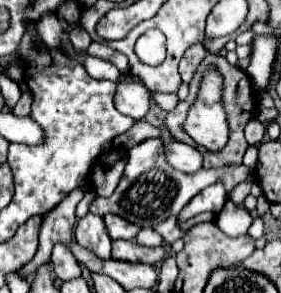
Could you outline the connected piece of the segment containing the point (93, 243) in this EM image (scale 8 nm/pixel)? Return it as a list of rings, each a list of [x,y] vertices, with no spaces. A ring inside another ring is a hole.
[[[86,214],[76,224],[76,242],[86,250],[94,252],[98,258],[110,258],[110,236],[104,226],[104,218],[96,214]]]

